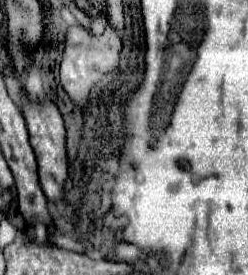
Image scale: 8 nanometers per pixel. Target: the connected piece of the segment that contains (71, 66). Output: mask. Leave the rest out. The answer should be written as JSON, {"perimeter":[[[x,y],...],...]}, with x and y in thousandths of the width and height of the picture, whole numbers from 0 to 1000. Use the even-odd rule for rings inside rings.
{"perimeter":[[[294,87],[270,102],[262,124],[262,175],[254,175],[254,211],[246,211],[246,313],[254,327],[310,371],[343,385],[359,327],[375,320],[375,298],[415,284],[423,269],[456,262],[480,240],[480,189],[488,189],[488,145],[480,124],[464,116],[456,95],[431,87],[423,116],[383,131],[367,124],[343,95]]]}

